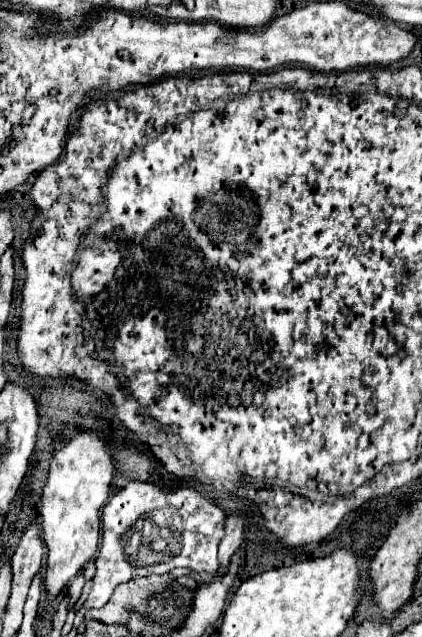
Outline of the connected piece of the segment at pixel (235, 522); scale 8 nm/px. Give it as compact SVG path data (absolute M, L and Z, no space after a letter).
M227 517L225 521L225 537L221 539L219 545L219 561L221 561L221 569L219 573L225 573L225 569L229 569L229 561L233 557L233 553L239 549L243 541L243 521L241 517Z

